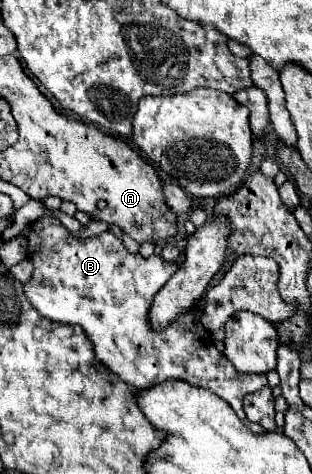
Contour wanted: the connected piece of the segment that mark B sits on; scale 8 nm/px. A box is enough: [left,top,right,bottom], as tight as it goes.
[23,216,267,422]

